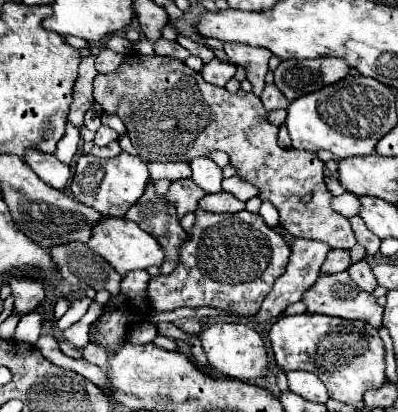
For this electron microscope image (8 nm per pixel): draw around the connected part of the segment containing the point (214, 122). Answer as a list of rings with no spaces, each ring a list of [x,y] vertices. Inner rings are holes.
[[[130,54],[130,56],[122,62],[122,68],[118,68],[118,72],[96,74],[96,78],[94,78],[94,100],[102,106],[102,110],[104,110],[106,114],[116,114],[116,116],[120,116],[120,120],[122,120],[122,122],[126,124],[126,128],[128,128],[128,136],[130,136],[130,140],[132,140],[132,146],[136,148],[138,156],[142,156],[144,162],[190,162],[190,160],[194,160],[196,156],[208,156],[212,150],[222,150],[222,152],[226,152],[226,154],[230,156],[230,164],[236,168],[238,178],[242,178],[242,180],[254,184],[254,186],[260,190],[258,196],[260,196],[262,200],[270,200],[270,202],[276,206],[276,210],[280,212],[280,226],[282,226],[286,232],[290,232],[290,234],[296,236],[296,238],[322,240],[322,242],[330,244],[330,248],[346,248],[346,250],[348,250],[348,248],[352,248],[352,246],[356,244],[357,241],[348,218],[342,216],[342,214],[338,214],[338,212],[334,212],[334,208],[330,208],[332,194],[328,192],[328,188],[326,188],[326,184],[324,184],[324,174],[322,174],[322,172],[324,172],[324,162],[318,158],[316,152],[310,152],[310,150],[298,150],[298,148],[282,150],[282,148],[278,148],[278,144],[276,144],[278,126],[266,120],[266,118],[268,118],[268,112],[266,112],[266,108],[262,108],[262,100],[260,100],[258,96],[254,96],[252,92],[242,92],[242,90],[238,90],[236,94],[232,94],[232,92],[228,92],[226,88],[218,88],[218,86],[214,86],[214,84],[208,84],[208,82],[204,82],[204,78],[202,78],[198,72],[190,70],[184,62],[174,60],[174,58]],[[302,196],[310,196],[310,202],[308,202],[308,204],[302,204],[302,202],[300,202]]]

